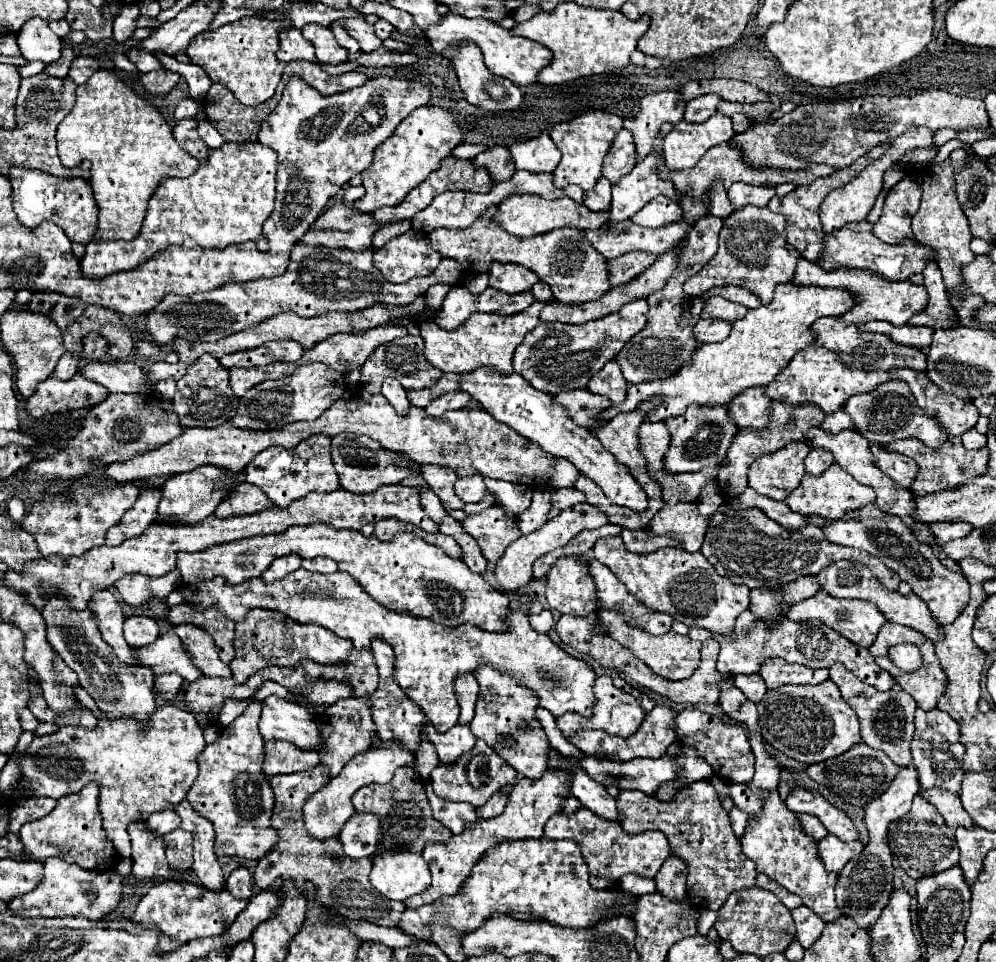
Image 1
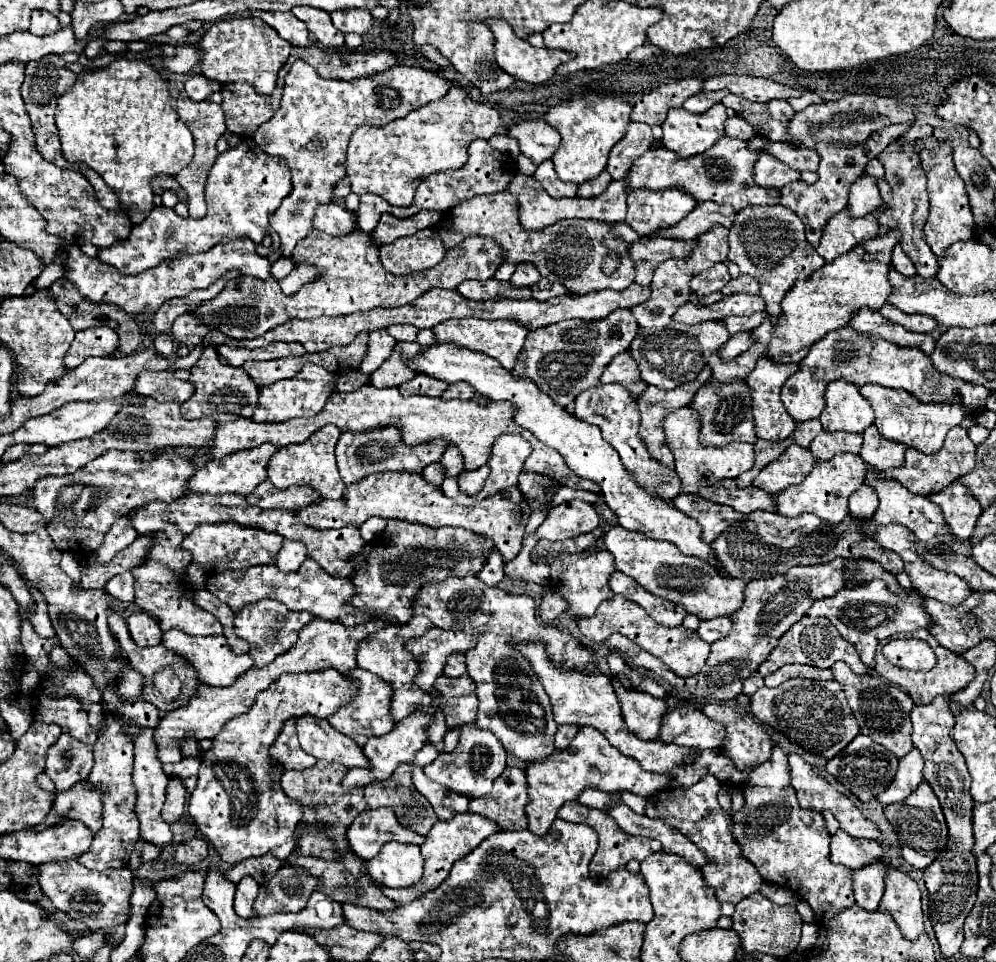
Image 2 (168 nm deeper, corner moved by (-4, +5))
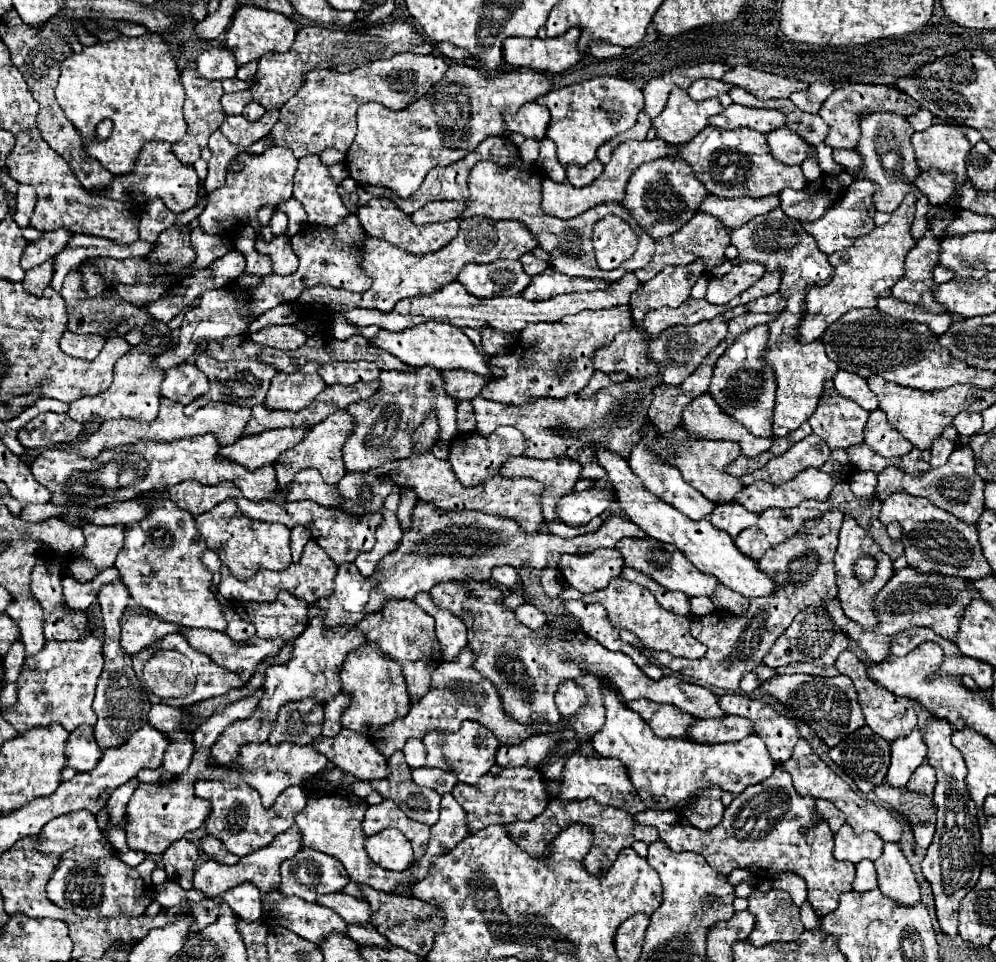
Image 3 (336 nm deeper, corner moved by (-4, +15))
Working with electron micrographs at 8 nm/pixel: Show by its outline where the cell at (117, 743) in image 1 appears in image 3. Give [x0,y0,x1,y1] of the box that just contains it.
[65,726,99,772]

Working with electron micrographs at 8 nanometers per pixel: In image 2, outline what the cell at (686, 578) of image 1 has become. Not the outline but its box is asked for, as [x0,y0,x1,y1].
[603,526,743,620]

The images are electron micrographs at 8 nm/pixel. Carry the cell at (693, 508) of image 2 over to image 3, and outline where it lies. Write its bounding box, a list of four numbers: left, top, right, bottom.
[709,504,757,538]

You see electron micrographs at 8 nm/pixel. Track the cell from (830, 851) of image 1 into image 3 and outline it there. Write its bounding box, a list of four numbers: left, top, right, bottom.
[833,824,883,862]

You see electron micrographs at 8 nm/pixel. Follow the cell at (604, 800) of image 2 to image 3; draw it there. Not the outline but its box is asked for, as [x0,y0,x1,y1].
[559,756,645,814]

